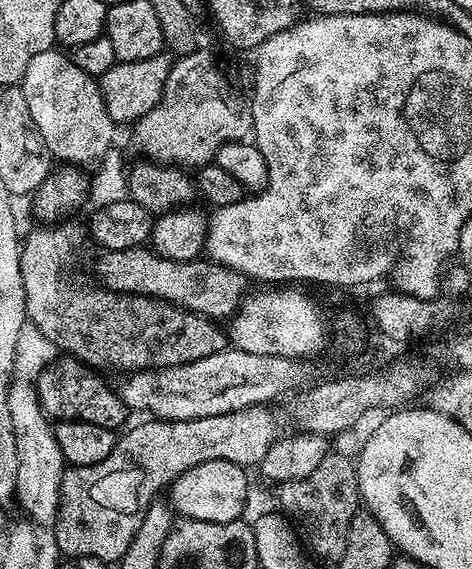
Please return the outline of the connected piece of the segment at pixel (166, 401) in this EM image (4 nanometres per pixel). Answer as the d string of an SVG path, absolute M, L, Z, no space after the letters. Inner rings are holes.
M228 346L222 352L208 354L208 358L196 358L196 362L123 375L122 385L117 385L116 391L127 409L134 411L135 408L160 420L208 418L245 408L270 406L273 400L296 388L313 385L318 372L312 365L304 360L248 354L248 350Z

